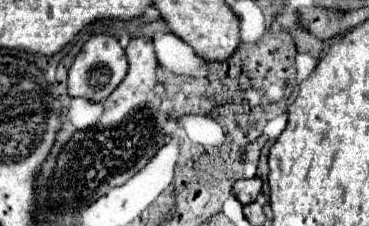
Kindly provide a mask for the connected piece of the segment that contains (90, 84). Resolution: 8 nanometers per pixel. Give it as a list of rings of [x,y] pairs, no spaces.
[[[96,35],[82,47],[82,51],[78,53],[68,71],[68,95],[84,97],[94,103],[104,101],[122,83],[126,71],[128,71],[128,61],[118,39],[114,39],[112,35]]]

